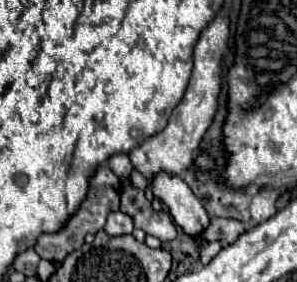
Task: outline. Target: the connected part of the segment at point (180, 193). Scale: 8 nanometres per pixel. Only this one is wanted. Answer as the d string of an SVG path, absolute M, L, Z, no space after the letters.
M156 173L156 177L150 179L148 187L154 197L168 205L170 215L186 235L198 237L210 223L210 217L202 207L200 199L192 193L182 177L172 173Z

